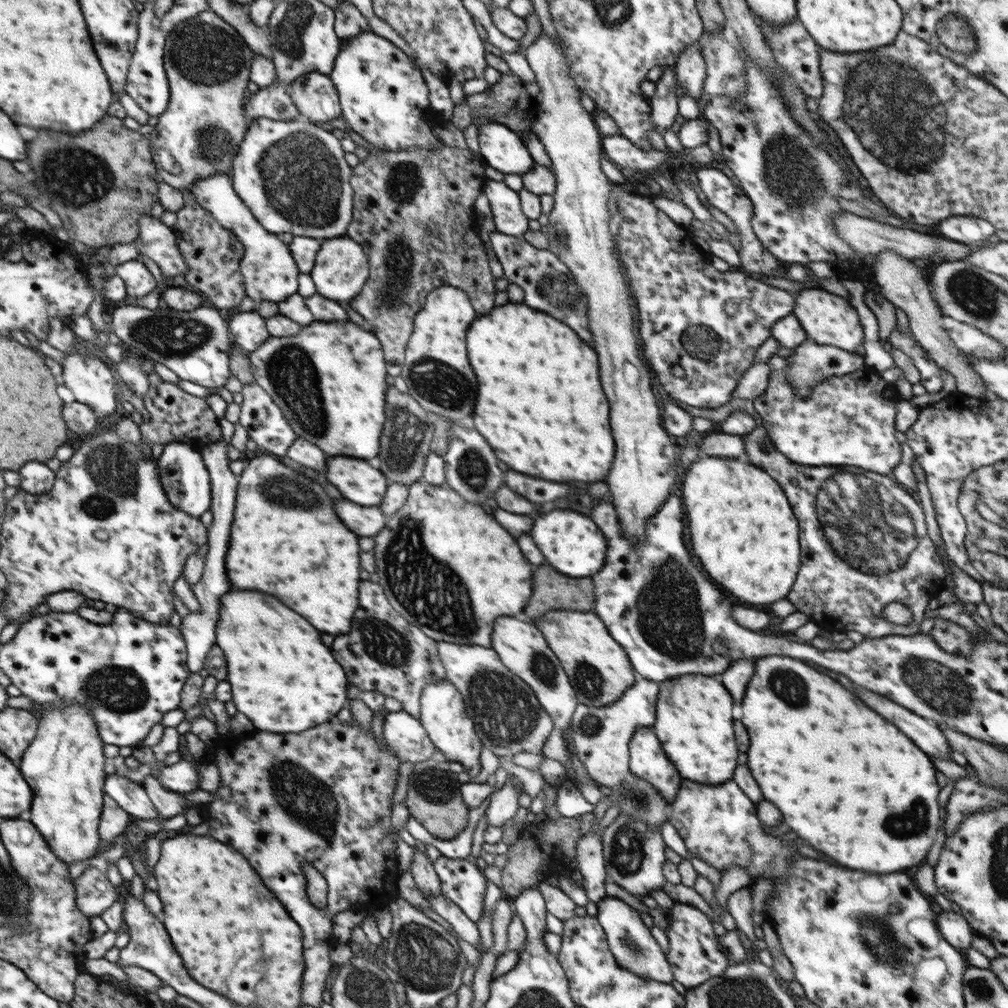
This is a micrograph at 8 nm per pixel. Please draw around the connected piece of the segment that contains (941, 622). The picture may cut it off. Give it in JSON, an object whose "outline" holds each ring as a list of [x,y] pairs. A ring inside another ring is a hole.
{"outline":[[[936,617],[934,620],[930,634],[940,649],[955,655],[971,653],[976,635],[968,633],[963,626],[951,620],[940,617]]]}

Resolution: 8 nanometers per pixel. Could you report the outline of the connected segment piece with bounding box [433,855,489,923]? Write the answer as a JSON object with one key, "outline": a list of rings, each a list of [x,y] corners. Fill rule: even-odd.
{"outline":[[[442,855],[433,862],[433,865],[441,880],[441,894],[455,902],[470,920],[477,923],[484,910],[484,897],[489,883],[481,869],[466,859],[446,858]]]}

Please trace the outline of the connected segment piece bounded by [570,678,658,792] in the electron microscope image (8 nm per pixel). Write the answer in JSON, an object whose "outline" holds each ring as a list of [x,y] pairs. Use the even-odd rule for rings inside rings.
{"outline":[[[649,679],[638,680],[624,691],[624,695],[612,705],[604,707],[590,707],[578,704],[571,719],[570,730],[572,733],[572,746],[576,756],[584,763],[589,775],[594,782],[600,784],[603,791],[610,790],[619,786],[629,770],[629,744],[632,734],[638,727],[651,727],[656,718],[656,698],[658,698],[658,684]]]}

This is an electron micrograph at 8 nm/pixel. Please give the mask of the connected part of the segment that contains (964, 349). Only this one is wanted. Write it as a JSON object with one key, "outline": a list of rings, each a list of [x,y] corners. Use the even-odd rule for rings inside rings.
{"outline":[[[943,315],[942,326],[948,331],[952,343],[962,353],[987,359],[1005,359],[1006,350],[992,337],[984,335],[982,331],[966,323],[958,322],[949,316]]]}

